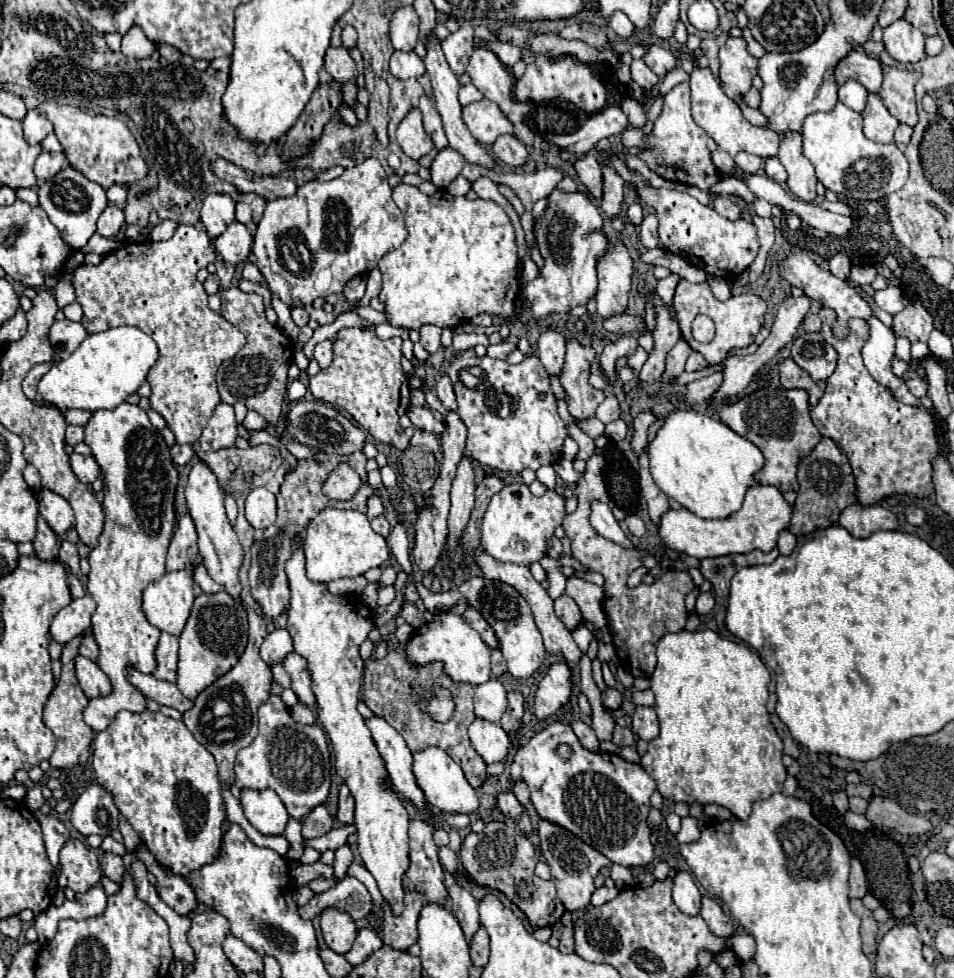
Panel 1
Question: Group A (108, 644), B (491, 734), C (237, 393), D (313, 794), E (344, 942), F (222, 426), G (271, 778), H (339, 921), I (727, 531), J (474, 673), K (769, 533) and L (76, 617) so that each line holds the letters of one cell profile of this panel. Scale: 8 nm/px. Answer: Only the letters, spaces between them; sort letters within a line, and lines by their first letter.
A
B
C
D G
E H
F
I K
J
L

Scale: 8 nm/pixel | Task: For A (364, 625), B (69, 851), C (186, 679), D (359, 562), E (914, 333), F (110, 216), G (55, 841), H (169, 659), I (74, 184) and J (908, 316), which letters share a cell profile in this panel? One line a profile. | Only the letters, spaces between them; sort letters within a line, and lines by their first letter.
A
B
C
D
E J
F
G
H
I

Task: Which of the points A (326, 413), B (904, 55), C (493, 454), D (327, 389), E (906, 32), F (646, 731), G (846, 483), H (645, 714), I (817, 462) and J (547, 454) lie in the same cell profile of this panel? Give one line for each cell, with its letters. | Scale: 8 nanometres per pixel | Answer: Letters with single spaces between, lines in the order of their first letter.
A
B E
C J
D
F H
G I

